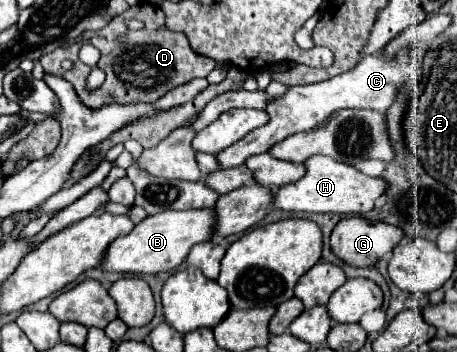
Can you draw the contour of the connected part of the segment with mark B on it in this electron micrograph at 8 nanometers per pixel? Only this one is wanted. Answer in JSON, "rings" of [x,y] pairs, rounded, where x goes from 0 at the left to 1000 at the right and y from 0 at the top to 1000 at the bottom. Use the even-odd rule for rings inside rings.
{"rings":[[[359,597],[333,614],[319,614],[302,631],[280,670],[249,682],[219,739],[223,767],[232,773],[271,773],[271,778],[346,778],[385,761],[411,727],[416,705],[433,688],[460,682],[464,653],[464,597]]]}

